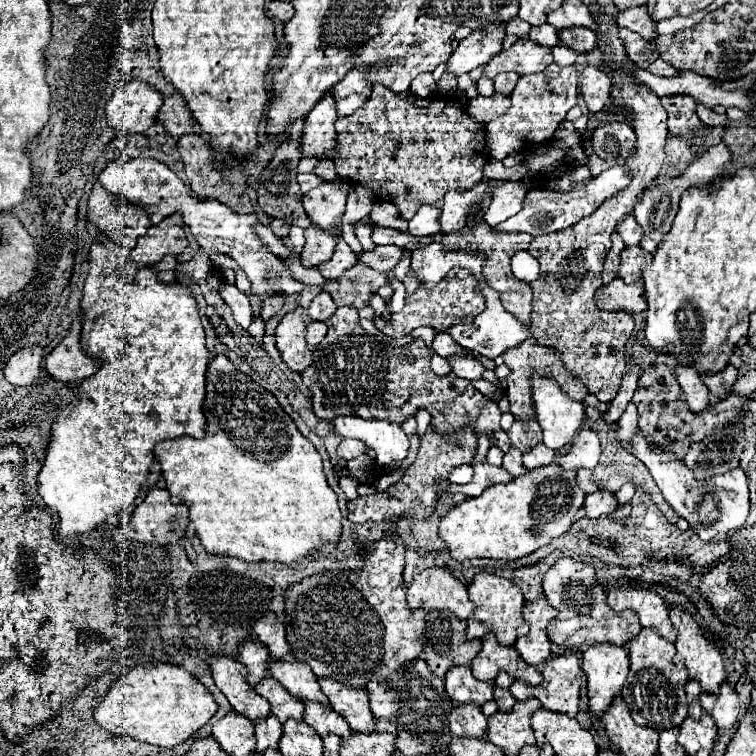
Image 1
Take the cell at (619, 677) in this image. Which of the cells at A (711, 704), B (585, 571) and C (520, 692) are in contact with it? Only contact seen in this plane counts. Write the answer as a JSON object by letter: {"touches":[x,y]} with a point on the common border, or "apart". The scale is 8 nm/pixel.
{"A":"apart","B":{"touches":[603,643]},"C":{"touches":[580,663]}}

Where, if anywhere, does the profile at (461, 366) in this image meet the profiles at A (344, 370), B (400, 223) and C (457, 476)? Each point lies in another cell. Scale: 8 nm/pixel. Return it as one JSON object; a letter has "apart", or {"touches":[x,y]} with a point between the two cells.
{"A":{"touches":[461,377]},"B":"apart","C":"apart"}

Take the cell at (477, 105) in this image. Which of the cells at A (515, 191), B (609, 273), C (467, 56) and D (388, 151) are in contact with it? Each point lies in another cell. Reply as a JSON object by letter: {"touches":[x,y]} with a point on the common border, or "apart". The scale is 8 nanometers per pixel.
{"A":"apart","B":"apart","C":"apart","D":{"touches":[472,116]}}

